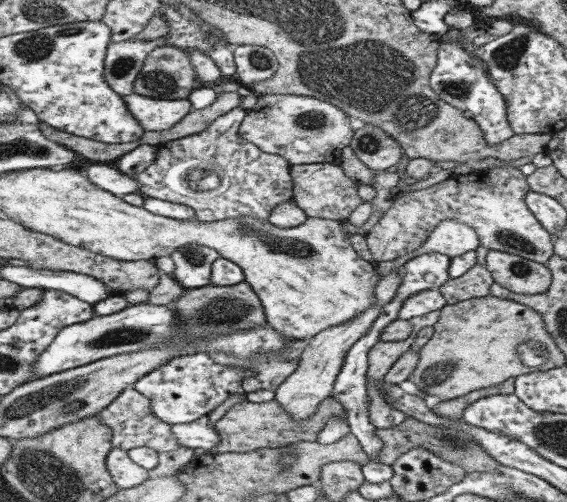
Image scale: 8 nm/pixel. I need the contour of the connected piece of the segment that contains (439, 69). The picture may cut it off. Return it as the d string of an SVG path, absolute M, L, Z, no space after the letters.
M455 41L440 43L438 46L438 59L430 74L429 84L441 100L470 116L481 128L483 138L489 144L503 142L515 135L506 121L504 96L489 77L482 60L462 49Z

